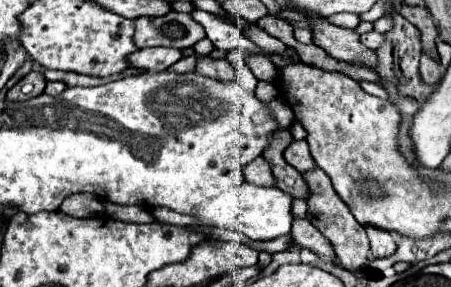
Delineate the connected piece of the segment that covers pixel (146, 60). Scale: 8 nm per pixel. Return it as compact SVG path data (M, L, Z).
M141 48L129 56L129 64L145 70L167 70L181 60L181 52L175 48Z

